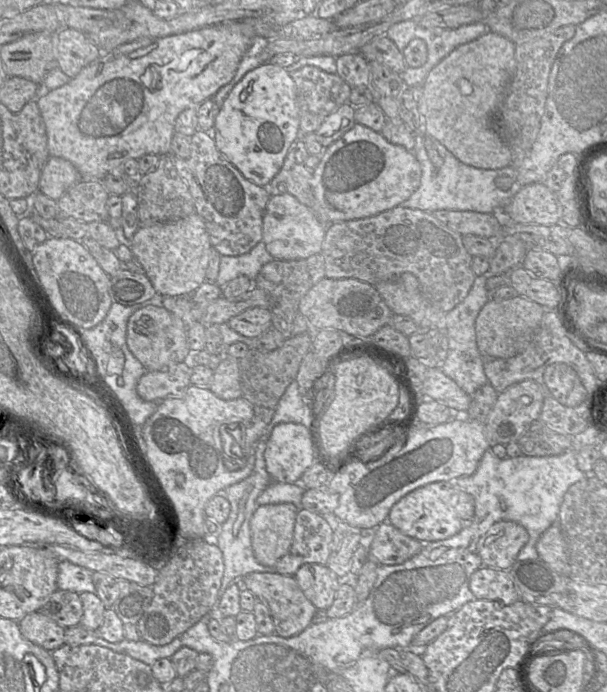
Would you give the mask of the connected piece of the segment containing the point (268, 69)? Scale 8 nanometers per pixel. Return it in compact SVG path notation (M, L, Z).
M265 62L248 71L232 88L214 123L217 149L242 175L263 186L270 183L283 165L292 144L302 138L296 83L291 72Z

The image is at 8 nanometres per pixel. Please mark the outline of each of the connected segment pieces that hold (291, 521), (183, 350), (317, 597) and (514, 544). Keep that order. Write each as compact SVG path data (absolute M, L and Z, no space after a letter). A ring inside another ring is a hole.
M292 503L258 505L250 519L251 543L256 560L269 567L290 549L298 509Z
M148 305L130 316L126 325L126 345L146 371L160 371L191 357L187 327L162 306Z
M303 564L293 577L319 613L323 613L332 605L340 580L327 565Z
M511 520L494 523L478 542L483 566L509 570L528 540L529 533L521 524Z

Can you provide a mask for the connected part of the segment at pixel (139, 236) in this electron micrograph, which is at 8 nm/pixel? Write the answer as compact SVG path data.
M197 212L172 222L142 225L130 242L134 258L144 268L158 296L189 294L207 281L211 248L205 222Z

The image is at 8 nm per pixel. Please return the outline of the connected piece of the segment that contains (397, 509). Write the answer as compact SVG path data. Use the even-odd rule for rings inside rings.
M448 481L433 482L417 488L393 505L386 521L423 543L447 539L457 534L465 524L456 512L456 488L454 482Z

